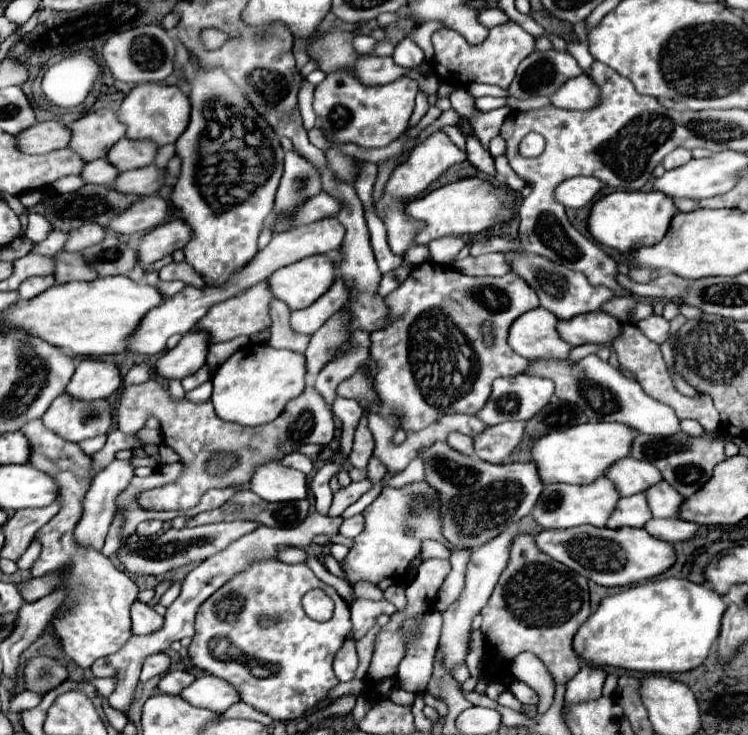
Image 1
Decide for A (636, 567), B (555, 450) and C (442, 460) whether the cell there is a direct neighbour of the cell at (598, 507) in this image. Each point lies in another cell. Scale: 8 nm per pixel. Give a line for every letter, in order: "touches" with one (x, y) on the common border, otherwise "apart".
A: touches (575, 526)
B: touches (574, 483)
C: touches (538, 498)

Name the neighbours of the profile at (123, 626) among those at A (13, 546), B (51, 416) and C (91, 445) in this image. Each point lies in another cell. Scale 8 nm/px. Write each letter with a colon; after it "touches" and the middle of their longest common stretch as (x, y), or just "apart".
A: touches (50, 519)
B: touches (57, 434)
C: touches (82, 451)

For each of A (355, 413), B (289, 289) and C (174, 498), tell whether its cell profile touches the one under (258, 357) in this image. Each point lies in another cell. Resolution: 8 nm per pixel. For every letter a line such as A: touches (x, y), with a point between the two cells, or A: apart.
A: apart
B: apart
C: touches (252, 426)

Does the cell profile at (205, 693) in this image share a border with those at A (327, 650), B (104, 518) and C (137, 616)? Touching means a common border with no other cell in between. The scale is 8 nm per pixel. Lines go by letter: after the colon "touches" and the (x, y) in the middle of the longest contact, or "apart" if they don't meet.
A: touches (226, 682)
B: apart
C: apart

